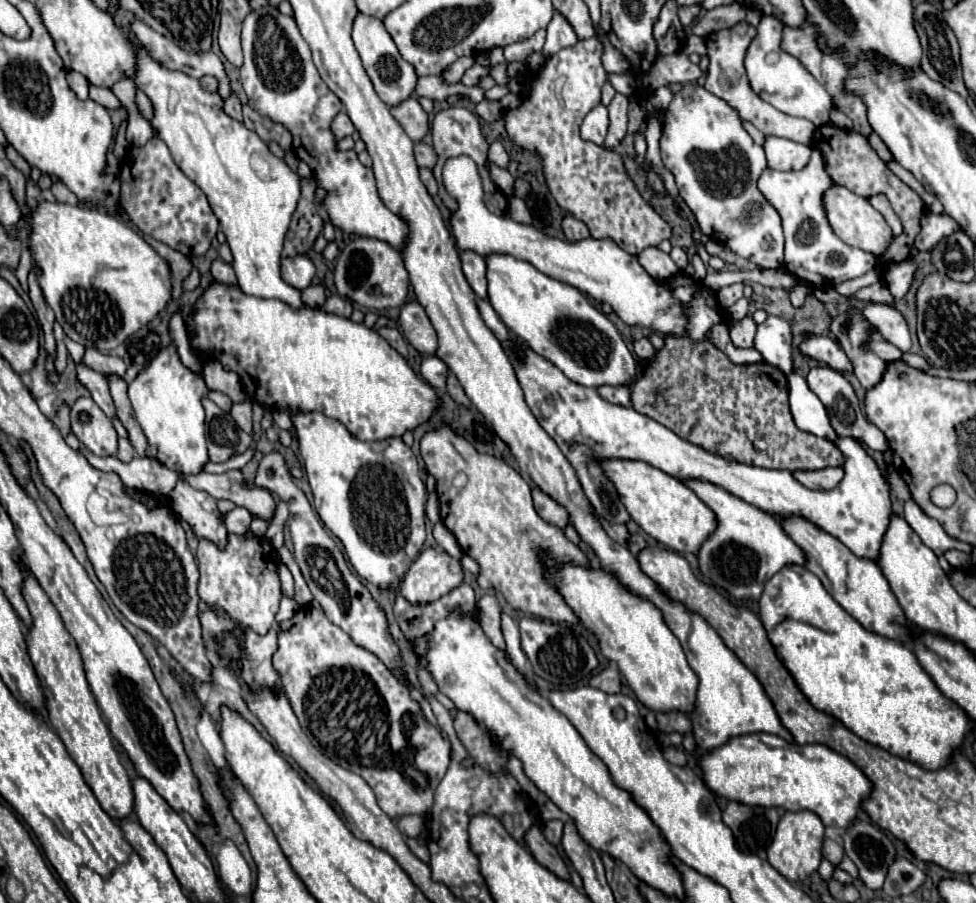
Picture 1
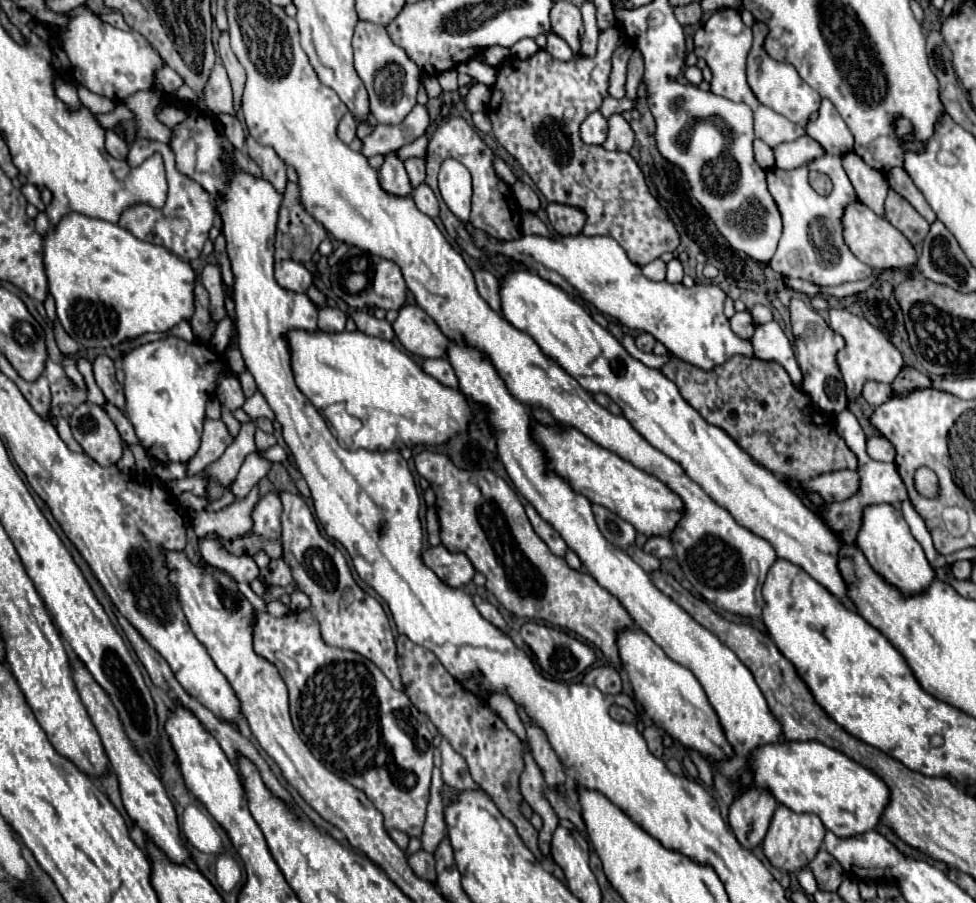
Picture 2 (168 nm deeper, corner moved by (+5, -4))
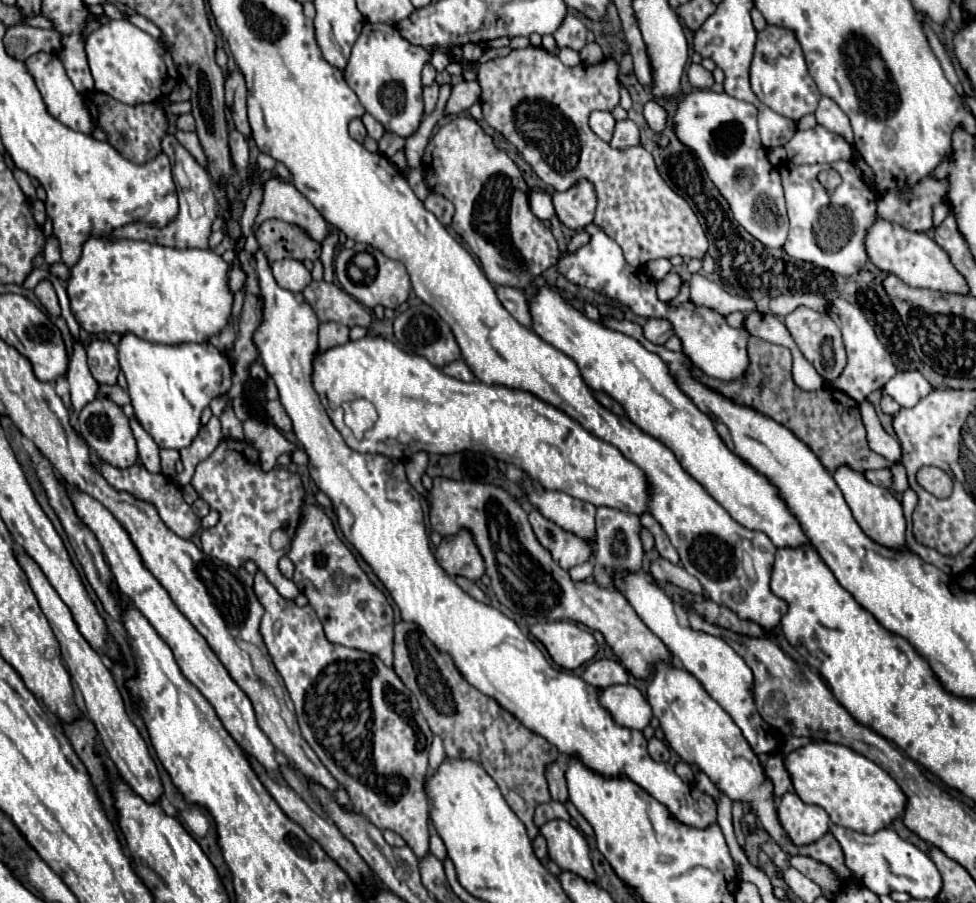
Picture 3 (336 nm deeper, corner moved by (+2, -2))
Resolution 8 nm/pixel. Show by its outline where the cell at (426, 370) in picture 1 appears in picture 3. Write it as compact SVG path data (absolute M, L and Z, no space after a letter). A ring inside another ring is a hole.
M452 361L452 363L444 365L442 371L454 379L460 379L460 381L474 381L474 375L464 361Z

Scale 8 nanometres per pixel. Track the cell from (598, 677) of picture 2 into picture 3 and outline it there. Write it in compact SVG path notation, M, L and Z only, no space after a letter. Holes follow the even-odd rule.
M600 659L586 667L582 679L594 687L612 687L612 685L626 685L628 673L618 661Z

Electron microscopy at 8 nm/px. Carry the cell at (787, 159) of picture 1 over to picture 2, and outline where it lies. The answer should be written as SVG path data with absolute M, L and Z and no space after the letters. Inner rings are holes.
M803 135L791 143L781 143L773 151L775 151L775 167L779 169L797 169L803 163L809 165L813 159L825 155L825 149L809 135Z

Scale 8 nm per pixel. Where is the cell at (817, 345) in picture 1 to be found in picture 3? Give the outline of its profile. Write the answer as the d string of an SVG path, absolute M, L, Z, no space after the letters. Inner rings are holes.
M842 298L835 299L830 303L829 315L838 323L846 353L848 353L848 365L844 367L844 373L838 377L834 387L838 391L844 391L848 397L852 397L860 405L868 393L882 389L892 379L892 375L896 375L896 365L890 353L886 351L886 347L878 341L874 327L868 323L864 312L858 305Z

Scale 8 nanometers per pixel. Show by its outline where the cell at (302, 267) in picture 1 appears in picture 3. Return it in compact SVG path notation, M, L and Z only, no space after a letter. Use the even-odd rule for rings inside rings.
M282 259L272 263L272 273L280 287L294 293L300 293L312 281L310 271L304 267L304 263L296 259Z

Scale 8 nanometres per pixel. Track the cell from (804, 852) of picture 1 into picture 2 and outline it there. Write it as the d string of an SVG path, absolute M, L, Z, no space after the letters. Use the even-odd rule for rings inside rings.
M779 805L773 819L771 819L771 825L769 825L769 831L765 835L765 841L763 841L763 851L767 855L767 859L783 873L793 873L793 871L799 871L803 867L809 865L809 861L817 855L821 843L823 843L823 837L825 837L825 825L821 823L821 819L813 813L793 813L789 807L785 805Z

